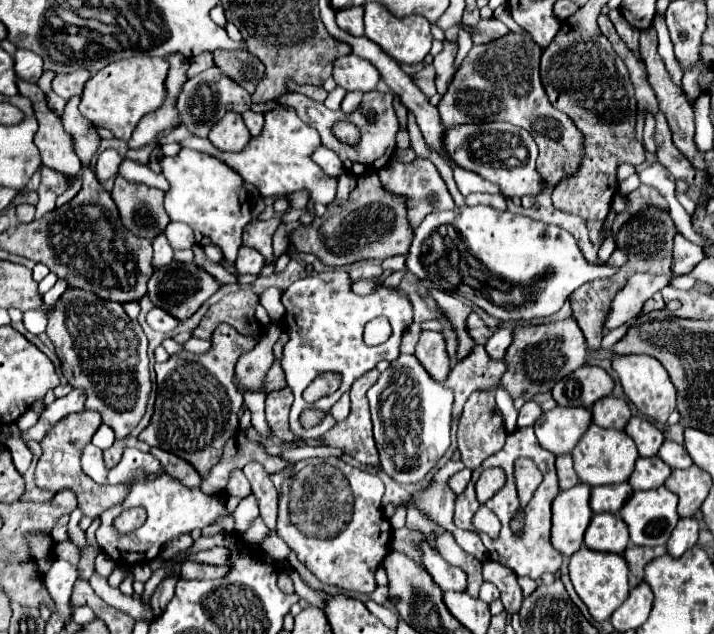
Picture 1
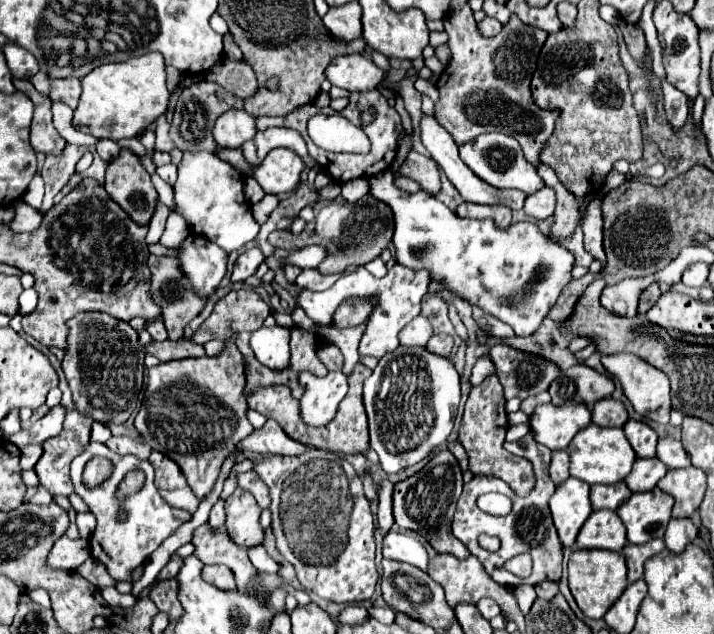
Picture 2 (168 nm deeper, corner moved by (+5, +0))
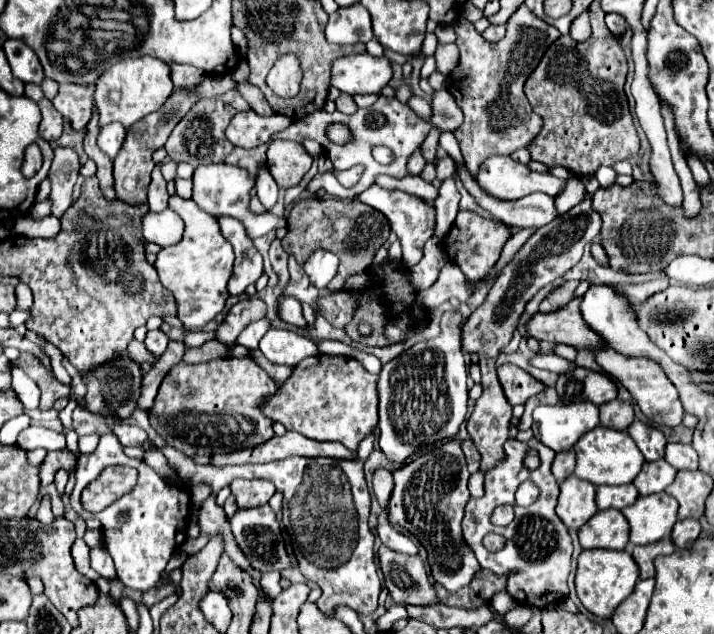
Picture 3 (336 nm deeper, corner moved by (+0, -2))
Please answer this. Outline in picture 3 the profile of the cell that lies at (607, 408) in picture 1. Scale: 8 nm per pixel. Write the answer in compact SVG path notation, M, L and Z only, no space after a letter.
M611 400L603 404L601 408L601 426L613 428L613 430L627 430L633 422L633 408L629 402L623 400Z

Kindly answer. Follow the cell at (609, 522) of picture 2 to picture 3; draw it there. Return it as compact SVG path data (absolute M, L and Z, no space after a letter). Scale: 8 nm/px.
M603 510L579 528L579 542L583 548L625 550L629 530L631 528L619 510Z

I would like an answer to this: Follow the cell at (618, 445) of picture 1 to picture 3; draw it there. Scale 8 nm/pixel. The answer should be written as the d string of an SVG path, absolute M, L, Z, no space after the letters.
M597 426L595 430L583 434L583 438L579 438L579 442L575 444L575 452L577 452L577 468L575 468L575 476L587 482L593 482L595 486L599 484L629 484L635 480L635 476L639 474L645 458L639 452L639 448L635 446L635 442L631 440L631 436L627 432L617 432L611 428L603 428Z

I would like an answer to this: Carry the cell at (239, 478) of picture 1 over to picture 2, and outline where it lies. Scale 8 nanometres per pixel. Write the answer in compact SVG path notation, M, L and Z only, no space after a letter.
M236 488L226 498L226 530L230 538L244 548L264 544L264 530L260 526L262 508L248 492Z

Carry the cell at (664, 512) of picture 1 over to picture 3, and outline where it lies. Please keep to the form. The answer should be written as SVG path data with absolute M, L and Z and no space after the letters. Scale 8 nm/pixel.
M669 494L639 496L633 506L621 510L631 526L633 544L651 544L671 534L677 522L677 500Z

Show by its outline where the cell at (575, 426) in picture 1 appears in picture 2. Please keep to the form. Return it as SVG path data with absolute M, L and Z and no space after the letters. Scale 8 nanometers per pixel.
M568 400L560 406L552 403L536 406L534 414L530 416L530 430L534 438L550 450L566 450L576 432L580 432L588 424L588 406L574 400Z

